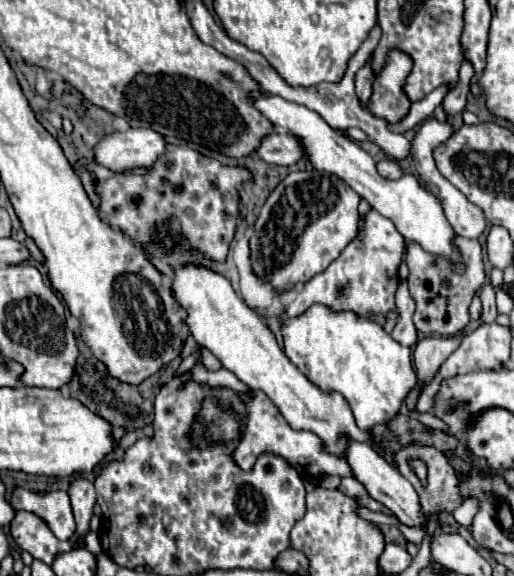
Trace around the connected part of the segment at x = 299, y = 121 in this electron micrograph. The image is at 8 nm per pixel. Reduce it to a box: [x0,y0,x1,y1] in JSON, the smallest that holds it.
[252,90,464,272]

